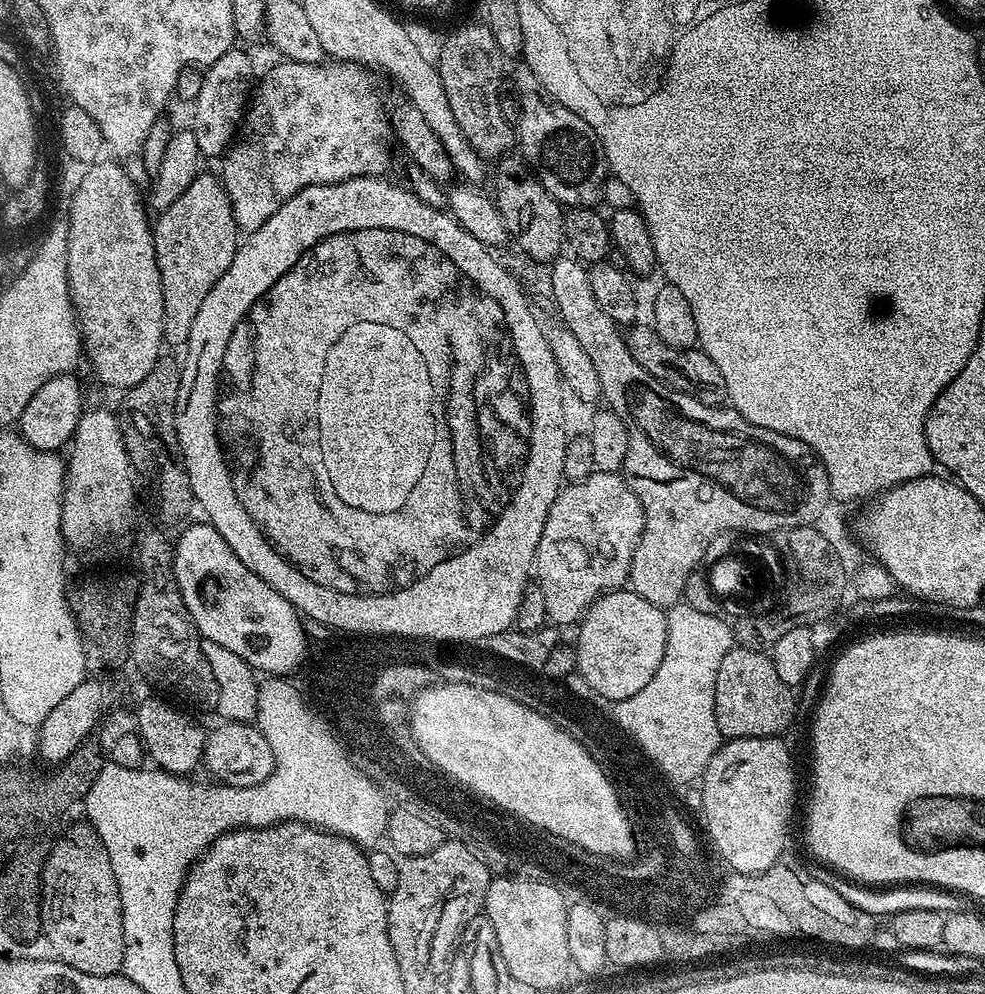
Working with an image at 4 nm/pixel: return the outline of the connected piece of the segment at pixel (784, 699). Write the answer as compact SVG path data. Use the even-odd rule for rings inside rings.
M733 646L726 658L722 658L722 666L718 666L718 678L714 686L714 714L718 722L718 730L725 741L738 738L762 738L763 736L779 737L792 724L796 716L796 700L793 689L789 688L782 678L778 678L778 670L774 670L771 655L754 650L746 650Z

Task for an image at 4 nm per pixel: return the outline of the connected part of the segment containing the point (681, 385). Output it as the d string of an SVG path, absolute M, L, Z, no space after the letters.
M643 322L637 323L635 326L629 327L626 332L630 354L634 358L634 362L638 362L638 366L642 366L642 370L646 370L651 376L657 376L674 390L696 396L703 404L720 406L728 400L726 378L722 378L718 366L714 366L714 362L710 362L710 358L704 351L696 346L691 348L666 346L666 342L662 342L662 338L658 338L655 328L647 323L644 324Z

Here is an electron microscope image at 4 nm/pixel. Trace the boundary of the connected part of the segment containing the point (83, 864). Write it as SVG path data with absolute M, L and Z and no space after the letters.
M88 822L67 825L70 838L56 848L55 856L47 868L47 883L41 894L42 918L47 925L48 936L71 968L83 968L91 976L114 976L123 966L122 913L116 900L115 884L108 871L110 858L100 852L99 837Z

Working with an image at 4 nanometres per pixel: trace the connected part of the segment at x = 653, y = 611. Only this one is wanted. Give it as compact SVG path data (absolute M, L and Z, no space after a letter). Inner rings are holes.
M631 590L608 592L588 607L575 629L574 638L580 641L579 668L583 668L585 676L600 692L625 700L630 694L638 694L654 678L654 670L658 670L666 650L667 637L665 609L646 602L646 598Z

